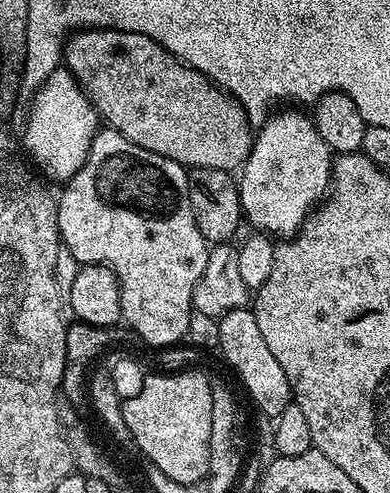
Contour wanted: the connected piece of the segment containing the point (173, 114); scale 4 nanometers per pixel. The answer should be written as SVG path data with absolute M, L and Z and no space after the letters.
M95 27L78 30L64 41L63 64L69 73L74 76L85 95L89 97L90 102L97 109L98 117L103 118L104 123L108 127L113 128L119 134L123 134L123 138L127 138L131 142L143 146L143 150L151 150L155 154L163 154L163 158L171 158L175 162L184 164L186 169L206 168L207 170L223 170L224 172L233 172L234 170L240 169L241 165L245 163L245 159L249 157L249 152L253 148L255 132L250 125L249 115L245 113L240 102L229 95L218 84L213 83L198 68L192 68L184 60L174 58L159 42L155 42L143 34L124 32L123 30L111 30L110 28Z

